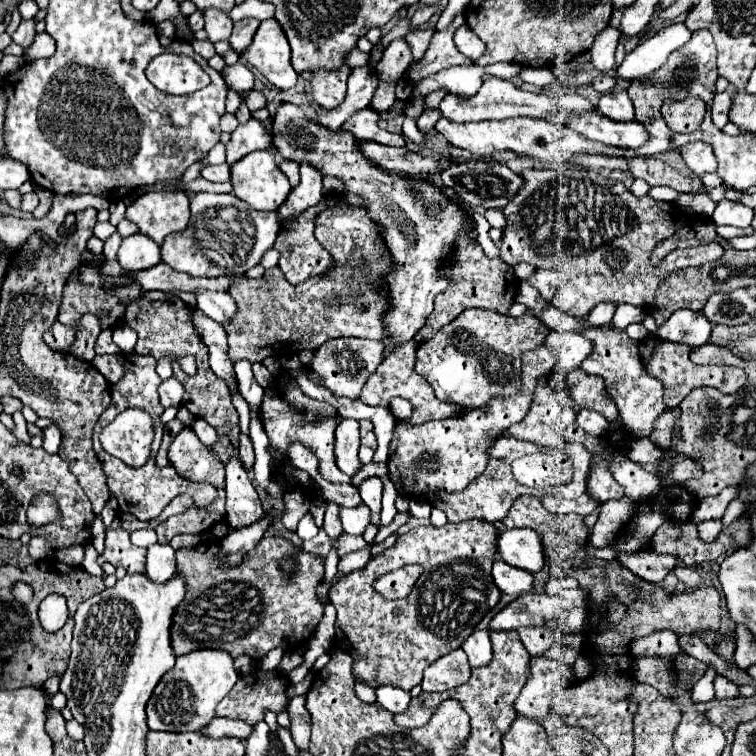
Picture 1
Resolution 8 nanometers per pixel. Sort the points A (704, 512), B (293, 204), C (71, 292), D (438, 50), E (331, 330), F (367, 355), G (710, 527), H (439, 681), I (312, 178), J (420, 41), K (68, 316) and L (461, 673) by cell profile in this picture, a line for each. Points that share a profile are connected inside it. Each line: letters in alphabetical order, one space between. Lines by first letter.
A
B I
C K
D
E
F
G
H L
J

